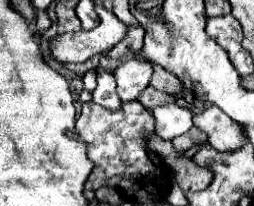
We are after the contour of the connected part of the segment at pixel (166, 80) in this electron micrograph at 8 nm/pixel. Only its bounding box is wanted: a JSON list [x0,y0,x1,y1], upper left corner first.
[148,61,182,93]

